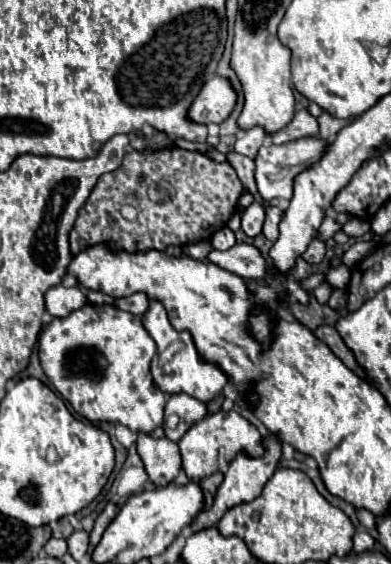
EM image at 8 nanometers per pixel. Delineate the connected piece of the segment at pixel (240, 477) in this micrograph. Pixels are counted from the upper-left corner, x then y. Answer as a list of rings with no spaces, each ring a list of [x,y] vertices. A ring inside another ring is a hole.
[[[268,434],[264,440],[262,440],[262,448],[264,448],[264,454],[262,456],[248,456],[246,452],[240,452],[228,466],[228,472],[224,474],[224,482],[220,484],[218,488],[218,494],[216,494],[216,500],[212,504],[212,508],[206,508],[202,510],[196,518],[196,524],[194,524],[194,530],[202,530],[202,528],[208,528],[208,526],[214,526],[218,524],[218,520],[222,518],[222,514],[226,510],[230,510],[232,506],[238,506],[242,502],[252,502],[254,498],[260,496],[262,488],[266,486],[266,482],[272,478],[278,462],[280,462],[280,456],[282,456],[282,442],[276,434]]]

